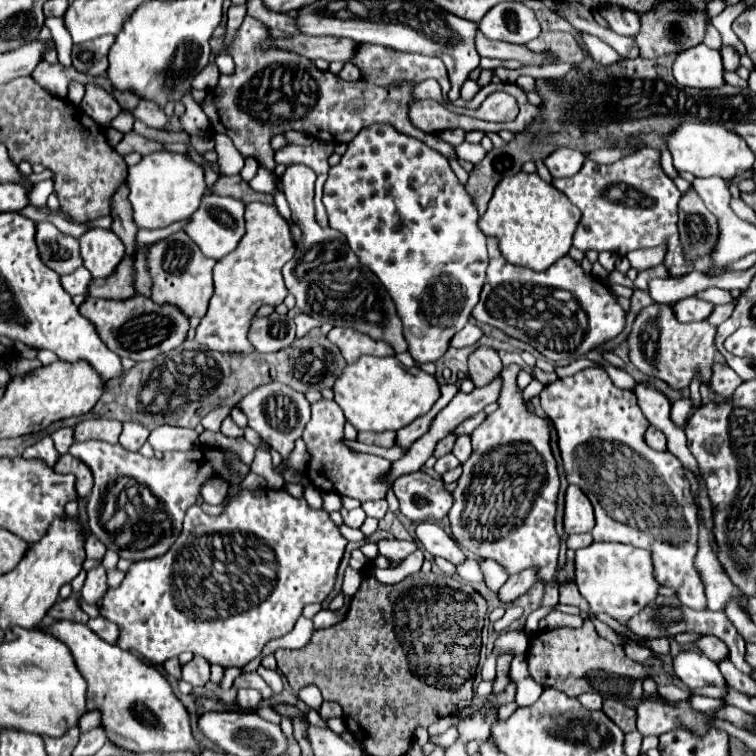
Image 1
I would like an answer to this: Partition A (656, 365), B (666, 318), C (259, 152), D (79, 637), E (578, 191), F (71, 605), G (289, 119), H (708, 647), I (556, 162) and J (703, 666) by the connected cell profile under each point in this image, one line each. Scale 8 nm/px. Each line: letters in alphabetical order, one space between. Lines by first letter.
A B
C G
D
E
F
H
I
J

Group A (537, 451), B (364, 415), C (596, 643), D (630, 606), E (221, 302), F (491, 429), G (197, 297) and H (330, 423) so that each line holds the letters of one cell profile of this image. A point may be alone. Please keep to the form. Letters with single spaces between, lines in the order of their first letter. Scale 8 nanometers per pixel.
A F
B
C
D
E
G
H

